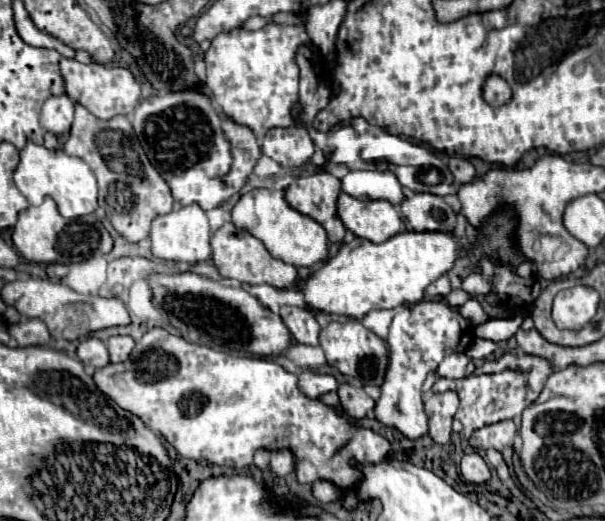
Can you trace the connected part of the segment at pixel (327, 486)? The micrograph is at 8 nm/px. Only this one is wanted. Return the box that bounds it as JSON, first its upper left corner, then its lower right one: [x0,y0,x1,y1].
[313,481,339,503]

